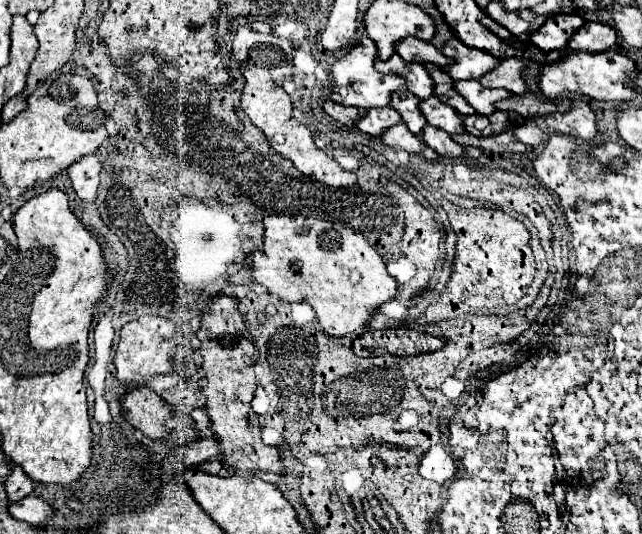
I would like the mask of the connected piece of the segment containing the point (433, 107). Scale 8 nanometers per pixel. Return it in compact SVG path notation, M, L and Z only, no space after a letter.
M437 96L421 100L419 110L427 118L427 124L431 124L435 128L441 128L449 134L465 132L465 128L461 124L461 116L453 108L445 108L445 104Z

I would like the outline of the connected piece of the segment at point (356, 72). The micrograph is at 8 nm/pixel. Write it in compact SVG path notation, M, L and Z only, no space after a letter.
M363 34L359 42L345 54L341 56L333 66L331 66L331 92L329 100L341 104L341 106L355 106L355 108L379 108L379 106L389 106L389 94L403 88L403 78L399 76L387 76L381 74L373 68L373 62L377 60L377 48L375 42Z

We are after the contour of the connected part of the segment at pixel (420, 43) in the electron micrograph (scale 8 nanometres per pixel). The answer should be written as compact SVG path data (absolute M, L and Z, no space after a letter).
M415 38L401 40L401 42L395 44L395 52L407 62L419 62L419 64L431 62L431 64L437 64L437 66L451 64L451 60L447 60L447 56L441 56L441 52L425 40L415 40Z

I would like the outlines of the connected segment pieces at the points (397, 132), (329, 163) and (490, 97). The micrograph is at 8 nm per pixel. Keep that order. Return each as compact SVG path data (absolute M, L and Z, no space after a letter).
M403 122L391 126L391 128L385 128L383 134L381 134L381 140L391 146L391 148L401 148L401 150L407 150L407 152L415 152L415 154L423 154L425 158L429 160L437 160L439 156L435 152L431 152L431 148L427 148L419 136L407 132L407 126Z
M251 22L247 26L239 26L233 36L233 60L239 64L239 70L245 78L245 88L241 96L241 108L251 118L253 126L257 126L265 138L271 142L273 150L277 150L285 160L291 160L299 172L315 178L327 186L351 186L357 182L353 172L345 172L331 156L319 150L313 142L313 134L307 126L303 126L293 116L293 104L289 94L283 90L283 78L291 74L293 42L281 40L271 34L269 24Z
M457 80L453 82L453 88L457 90L457 94L461 94L473 108L477 114L487 116L491 112L495 112L495 102L503 100L507 96L511 96L507 90L491 90L491 88L483 88L477 80Z

